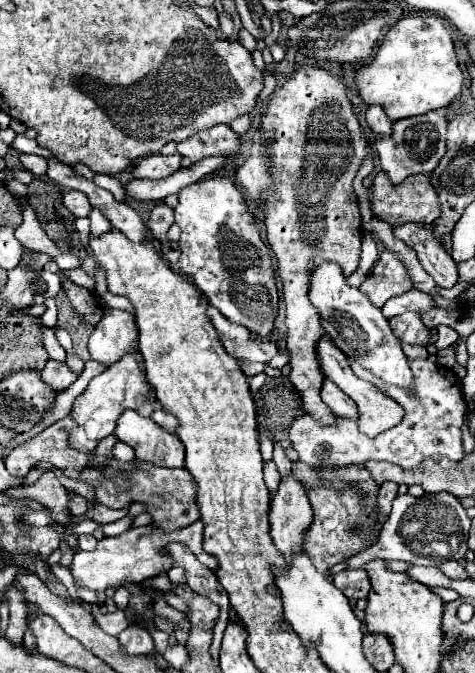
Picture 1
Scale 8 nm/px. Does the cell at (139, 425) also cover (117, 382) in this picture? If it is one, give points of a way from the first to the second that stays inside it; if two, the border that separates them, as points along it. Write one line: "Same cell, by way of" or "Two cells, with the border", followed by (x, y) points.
Two cells, with the border (114, 434), (118, 419), (120, 415), (124, 414), (124, 411), (134, 410), (140, 415), (152, 417)

